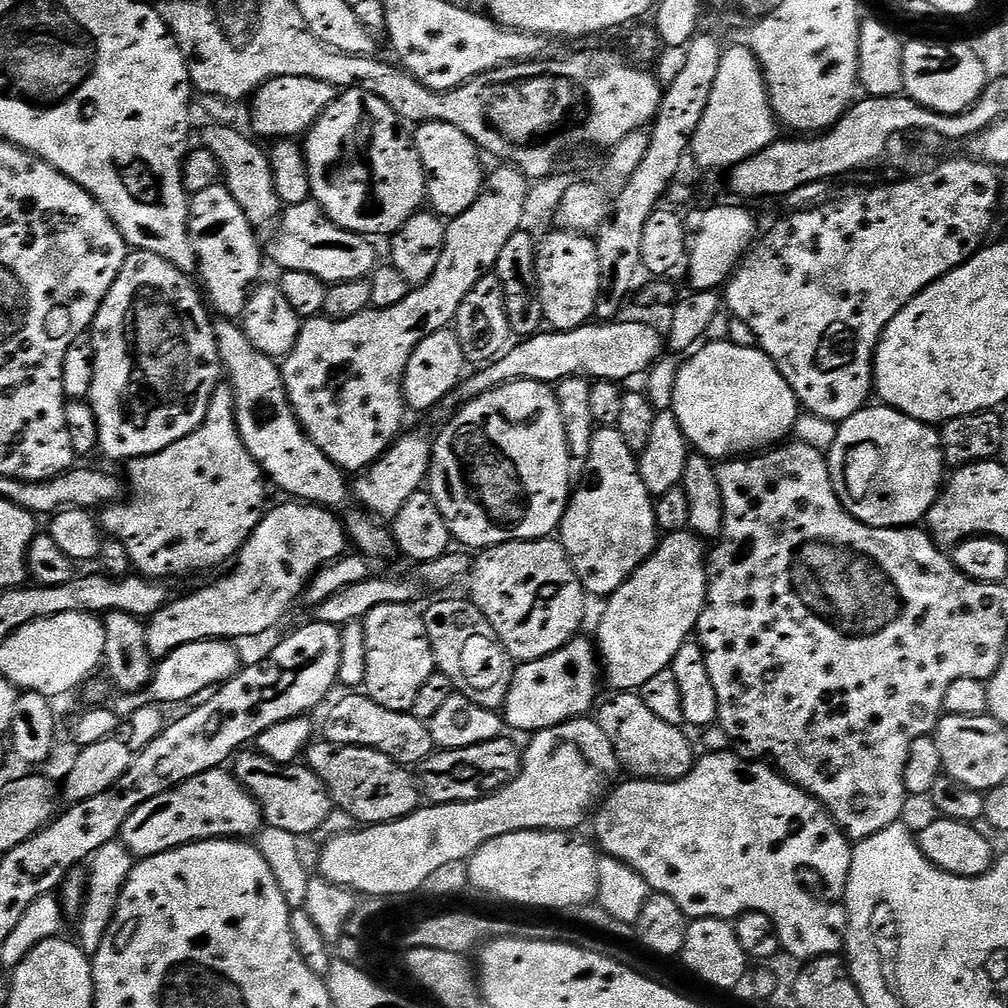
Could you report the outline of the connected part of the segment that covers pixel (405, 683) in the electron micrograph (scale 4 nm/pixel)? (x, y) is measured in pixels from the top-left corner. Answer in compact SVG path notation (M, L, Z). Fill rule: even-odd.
M410 604L374 606L374 610L370 610L370 614L363 619L366 630L366 678L362 688L371 700L378 702L378 706L386 706L386 710L411 712L414 701L418 699L418 690L422 690L426 678L438 670L424 617L416 610Z

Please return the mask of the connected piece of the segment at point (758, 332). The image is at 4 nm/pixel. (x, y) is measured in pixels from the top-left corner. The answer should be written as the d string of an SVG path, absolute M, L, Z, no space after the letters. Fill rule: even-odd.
M948 160L945 164L937 163L927 170L909 175L909 180L900 180L897 184L880 184L877 188L864 188L861 192L852 192L841 200L829 199L815 208L801 208L789 211L785 220L780 220L764 237L755 241L754 247L744 256L742 263L731 275L722 292L723 303L733 317L741 319L754 332L754 338L760 349L774 362L774 366L786 378L790 390L794 390L797 401L805 413L812 413L818 418L839 422L850 418L869 403L868 395L874 392L872 383L872 360L876 356L876 347L886 326L898 314L898 310L906 307L910 301L926 286L930 286L938 278L942 278L959 264L964 264L985 243L984 235L992 228L992 219L996 216L996 208L1000 204L1000 176L995 167L982 160Z

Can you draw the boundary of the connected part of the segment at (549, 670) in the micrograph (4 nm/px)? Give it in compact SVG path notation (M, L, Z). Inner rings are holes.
M577 638L562 646L562 650L554 650L554 654L546 658L525 660L513 671L510 690L504 699L502 715L505 725L511 731L513 728L516 732L531 734L565 724L567 720L587 717L591 713L588 711L597 707L596 695L600 692L600 684L602 688L602 665L598 659L598 649L591 639Z

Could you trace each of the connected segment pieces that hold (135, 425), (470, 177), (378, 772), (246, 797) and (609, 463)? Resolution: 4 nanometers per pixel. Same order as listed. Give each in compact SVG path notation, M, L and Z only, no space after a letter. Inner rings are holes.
M129 251L126 262L122 262L122 270L118 270L118 278L114 278L114 286L110 286L98 314L92 319L90 335L92 338L92 357L94 358L94 382L92 383L90 403L98 418L99 451L105 452L112 460L127 462L139 456L149 456L158 450L166 450L166 446L170 446L174 442L186 438L186 434L198 430L198 426L202 426L202 422L206 418L206 410L210 406L214 390L221 387L222 365L216 341L216 325L197 285L195 283L192 285L188 280L191 279L185 273L179 272L173 264L166 262L166 258L158 258L158 254Z
M446 122L422 124L415 132L414 143L424 167L424 179L428 182L426 200L431 211L441 218L466 214L484 188L486 168L480 165L481 149L470 137L462 134L458 126L450 126Z
M317 739L306 749L306 766L326 786L333 805L364 826L389 824L409 816L422 804L422 789L407 767L394 763L386 754L369 748L340 748L329 740Z
M215 768L182 782L174 790L166 790L166 794L158 794L158 798L150 798L150 802L142 802L142 806L138 806L138 810L134 810L130 818L126 818L119 839L124 840L125 846L133 852L133 857L143 858L203 840L252 838L259 828L262 828L262 809L256 799L236 781L231 771Z
M597 427L594 442L590 442L590 458L586 462L584 478L571 493L568 508L558 529L559 543L567 550L568 558L575 566L578 578L589 597L611 596L618 590L618 586L628 581L634 570L638 570L641 562L655 552L658 543L655 510L654 497L646 490L640 477L637 453L632 452L630 446L626 446L626 441L616 427Z

